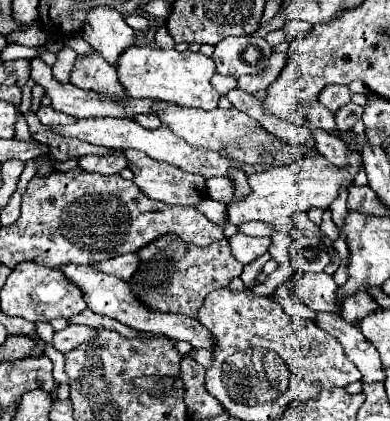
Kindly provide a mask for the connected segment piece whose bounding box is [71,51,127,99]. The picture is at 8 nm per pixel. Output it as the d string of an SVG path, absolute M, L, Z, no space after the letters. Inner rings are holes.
M97 51L89 55L79 55L73 71L71 71L71 83L81 89L93 89L101 95L115 95L125 99L123 87L119 87L117 71L113 65L109 65Z

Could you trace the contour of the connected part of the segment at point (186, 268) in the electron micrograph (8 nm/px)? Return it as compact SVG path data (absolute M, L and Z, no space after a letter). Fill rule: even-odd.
M171 235L157 239L155 243L139 249L139 271L129 281L135 295L147 303L147 307L155 307L155 311L171 311L183 313L189 317L197 317L199 307L203 305L203 297L207 297L213 289L229 285L233 277L239 277L243 265L235 261L229 241L221 239L211 243L209 247L197 247L193 243L185 243L181 239L171 239Z

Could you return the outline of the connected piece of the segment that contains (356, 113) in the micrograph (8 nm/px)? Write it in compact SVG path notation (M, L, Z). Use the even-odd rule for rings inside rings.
M347 103L343 105L337 113L335 113L335 121L337 121L337 129L351 129L359 119L361 119L361 113L363 113L363 107L355 105L355 103Z

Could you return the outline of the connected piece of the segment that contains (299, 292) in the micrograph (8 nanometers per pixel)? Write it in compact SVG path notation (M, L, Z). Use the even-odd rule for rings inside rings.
M305 273L295 287L295 295L301 297L313 311L339 313L341 305L337 299L337 283L327 273Z

